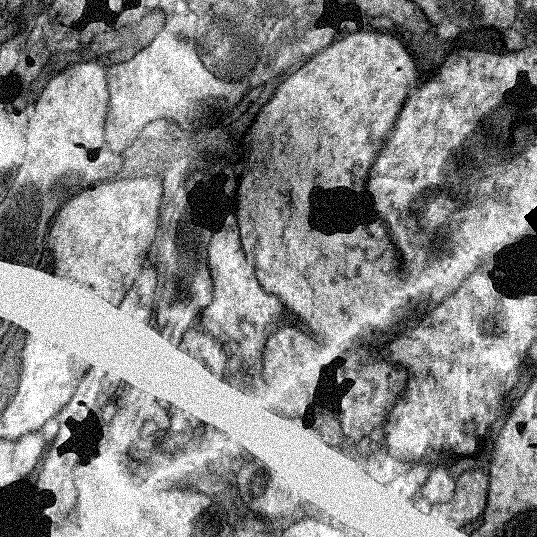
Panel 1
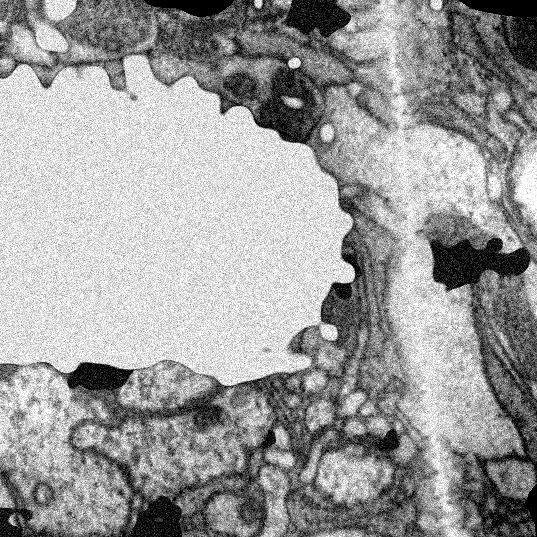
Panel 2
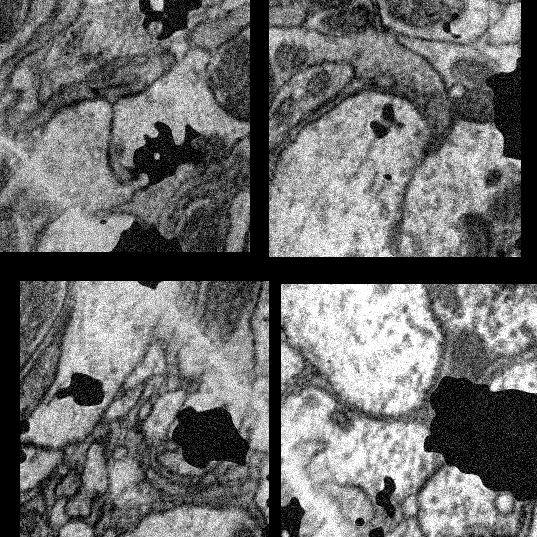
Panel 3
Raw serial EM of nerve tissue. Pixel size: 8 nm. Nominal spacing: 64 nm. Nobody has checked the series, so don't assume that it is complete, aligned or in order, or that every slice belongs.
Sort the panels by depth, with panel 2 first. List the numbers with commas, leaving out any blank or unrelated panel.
2, 3, 1

